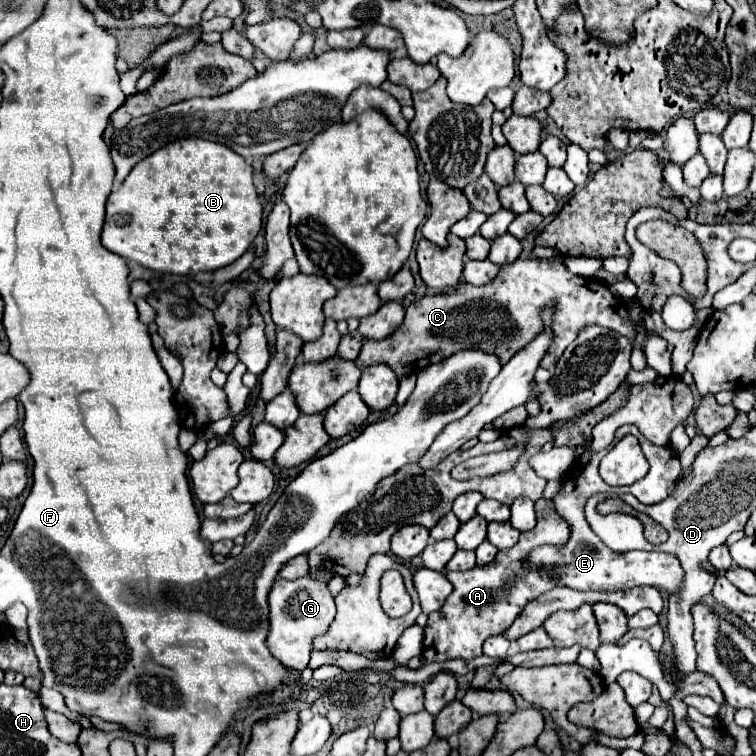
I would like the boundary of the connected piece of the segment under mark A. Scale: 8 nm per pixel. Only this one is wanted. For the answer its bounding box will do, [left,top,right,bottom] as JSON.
[422,498,570,662]

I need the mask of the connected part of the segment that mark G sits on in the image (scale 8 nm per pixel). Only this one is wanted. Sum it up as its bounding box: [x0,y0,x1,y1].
[268,570,336,672]

